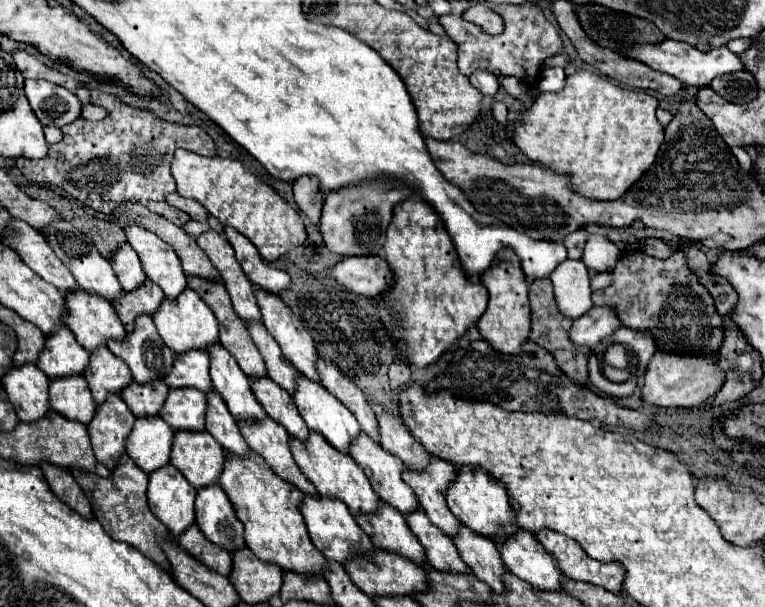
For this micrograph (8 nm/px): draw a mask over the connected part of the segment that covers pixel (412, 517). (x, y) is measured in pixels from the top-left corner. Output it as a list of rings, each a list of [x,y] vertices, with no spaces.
[[[413,510],[413,514],[405,514],[405,522],[425,548],[425,556],[433,568],[451,574],[469,574],[453,540],[447,534],[441,534],[441,530],[437,530],[437,526],[429,522],[423,510]]]

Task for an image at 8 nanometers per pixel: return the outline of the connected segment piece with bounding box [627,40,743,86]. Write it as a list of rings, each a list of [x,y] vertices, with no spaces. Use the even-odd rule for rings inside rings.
[[[663,40],[659,44],[653,46],[633,46],[633,50],[627,52],[629,58],[639,60],[643,64],[647,64],[649,68],[657,70],[657,72],[665,72],[675,76],[677,80],[681,80],[683,84],[689,86],[709,86],[709,82],[721,74],[729,74],[729,72],[737,72],[743,70],[741,60],[737,58],[737,54],[733,54],[729,48],[713,48],[711,52],[701,52],[685,42],[677,42],[677,40]]]

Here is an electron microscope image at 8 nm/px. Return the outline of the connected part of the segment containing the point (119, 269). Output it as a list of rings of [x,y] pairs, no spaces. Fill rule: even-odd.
[[[125,242],[121,244],[119,248],[115,248],[111,252],[111,258],[109,258],[113,270],[115,270],[115,276],[121,284],[121,288],[125,292],[131,292],[135,290],[141,282],[145,282],[145,272],[141,268],[141,262],[139,262],[139,256],[135,254],[135,250]]]

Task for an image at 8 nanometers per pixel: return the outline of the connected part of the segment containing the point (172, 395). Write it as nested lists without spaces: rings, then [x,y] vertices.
[[[169,388],[169,396],[159,416],[173,430],[205,430],[205,408],[207,396],[201,394],[201,390]]]

